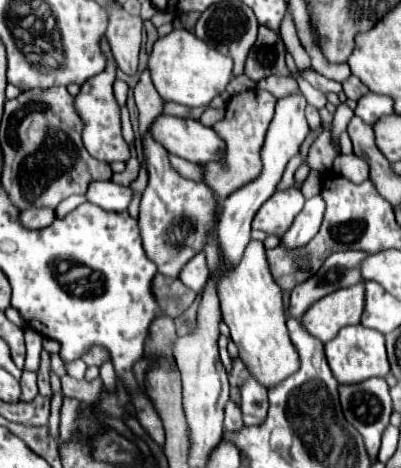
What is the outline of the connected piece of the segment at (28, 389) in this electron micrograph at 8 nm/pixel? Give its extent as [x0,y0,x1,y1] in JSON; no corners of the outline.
[21,370,37,402]

